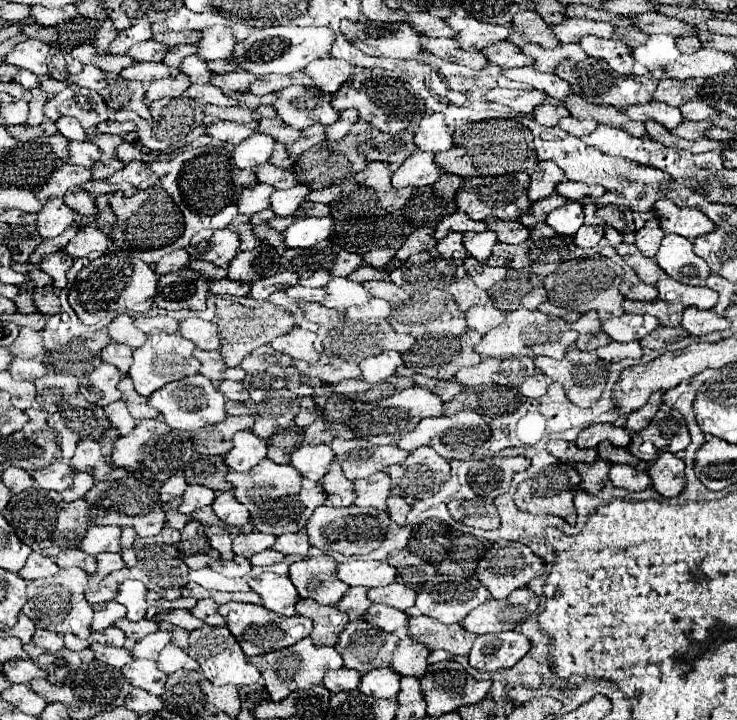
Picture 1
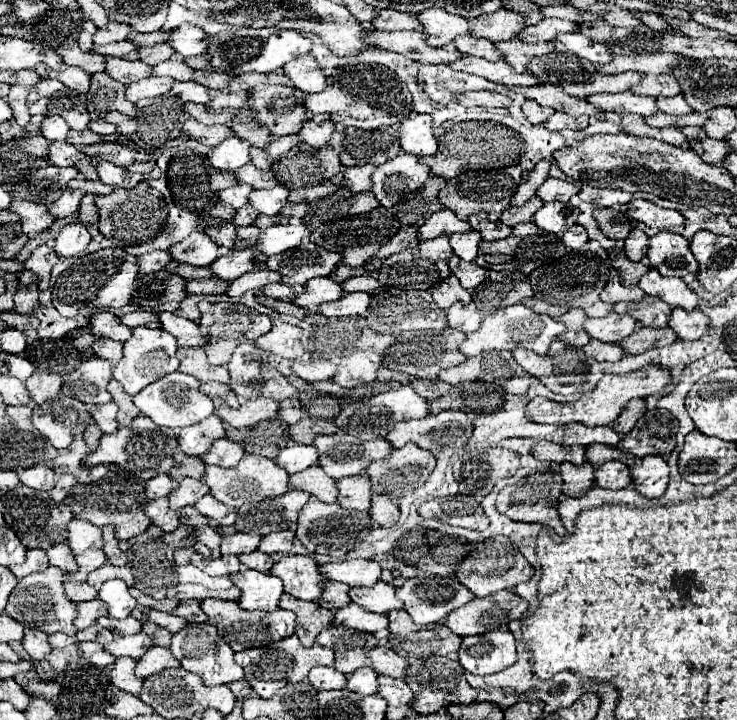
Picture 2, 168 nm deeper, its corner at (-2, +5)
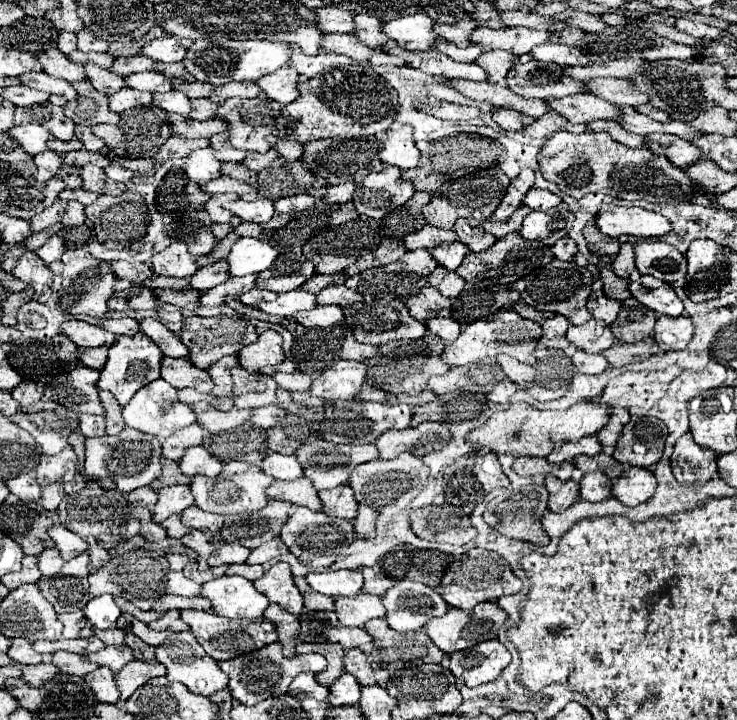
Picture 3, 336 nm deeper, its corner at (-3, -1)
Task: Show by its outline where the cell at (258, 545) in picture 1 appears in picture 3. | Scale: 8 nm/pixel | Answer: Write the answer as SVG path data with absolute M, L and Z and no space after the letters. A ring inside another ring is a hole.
M223 544L219 548L215 548L215 552L209 556L207 564L209 566L221 566L221 564L237 564L237 562L245 562L249 556L249 550L239 546L239 544Z

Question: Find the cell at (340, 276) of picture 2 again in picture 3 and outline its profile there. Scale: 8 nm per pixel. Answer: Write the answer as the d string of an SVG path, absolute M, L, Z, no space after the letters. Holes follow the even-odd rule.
M315 274L313 278L309 278L307 282L303 282L303 290L311 292L311 294L319 294L323 288L327 288L329 284L333 284L335 278L333 276L323 276L323 274Z

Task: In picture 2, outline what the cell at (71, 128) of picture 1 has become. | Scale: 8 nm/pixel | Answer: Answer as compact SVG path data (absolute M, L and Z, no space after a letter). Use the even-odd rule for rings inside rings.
M58 114L46 116L44 122L42 122L42 136L46 136L52 142L54 140L66 140L68 132L70 132L68 122L62 116L58 116Z

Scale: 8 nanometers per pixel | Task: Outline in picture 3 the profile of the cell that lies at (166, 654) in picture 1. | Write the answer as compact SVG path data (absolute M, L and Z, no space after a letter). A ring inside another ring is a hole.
M133 660L127 666L123 666L115 674L115 682L121 692L121 702L125 702L143 682L147 682L149 678L155 678L155 676L165 676L165 670L163 670L163 666L159 666L159 662Z

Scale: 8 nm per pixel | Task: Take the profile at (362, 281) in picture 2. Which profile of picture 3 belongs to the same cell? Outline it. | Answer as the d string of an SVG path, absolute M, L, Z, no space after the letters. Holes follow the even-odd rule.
M341 284L341 286L327 286L317 294L317 304L335 304L335 306L351 306L351 302L363 302L361 292L357 286L351 288L351 284ZM345 288L345 290L343 290Z

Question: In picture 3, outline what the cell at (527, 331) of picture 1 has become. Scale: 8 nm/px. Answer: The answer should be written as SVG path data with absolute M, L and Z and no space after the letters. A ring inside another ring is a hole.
M497 312L493 316L487 316L485 320L475 320L471 324L465 324L459 338L451 344L445 344L441 358L449 366L463 366L469 362L477 362L481 358L495 358L497 354L509 354L523 364L535 364L533 350L539 338L541 330L537 322L525 320L517 312Z

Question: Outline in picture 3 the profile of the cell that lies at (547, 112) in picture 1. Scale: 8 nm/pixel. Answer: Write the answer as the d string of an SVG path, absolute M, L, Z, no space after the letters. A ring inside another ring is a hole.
M497 108L493 112L493 120L503 128L503 130L521 130L525 126L527 116L517 114L515 110L507 110L507 108Z

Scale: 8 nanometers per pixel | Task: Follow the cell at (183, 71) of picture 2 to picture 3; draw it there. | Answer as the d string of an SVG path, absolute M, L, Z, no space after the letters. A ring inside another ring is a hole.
M153 70L127 76L125 86L135 88L135 90L147 90L147 92L169 92L171 90L169 78L159 72L153 72Z

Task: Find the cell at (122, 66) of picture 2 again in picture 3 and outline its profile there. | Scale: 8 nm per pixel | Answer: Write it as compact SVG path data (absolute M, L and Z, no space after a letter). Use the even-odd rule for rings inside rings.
M85 64L83 68L85 68L85 78L93 84L93 88L99 90L99 92L103 92L103 94L107 94L107 96L119 92L125 86L123 76L111 74L105 68L99 68L95 64Z

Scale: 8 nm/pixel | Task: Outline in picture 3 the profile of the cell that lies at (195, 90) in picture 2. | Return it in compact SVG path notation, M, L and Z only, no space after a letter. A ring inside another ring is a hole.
M171 90L165 94L153 94L153 104L161 110L167 110L167 112L177 112L177 114L191 112L191 100L179 90Z

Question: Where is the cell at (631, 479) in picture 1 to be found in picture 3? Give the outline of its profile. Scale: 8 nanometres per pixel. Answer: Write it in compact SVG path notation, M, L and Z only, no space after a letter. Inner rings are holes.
M585 472L579 480L579 496L587 502L601 502L611 496L611 480L599 472Z

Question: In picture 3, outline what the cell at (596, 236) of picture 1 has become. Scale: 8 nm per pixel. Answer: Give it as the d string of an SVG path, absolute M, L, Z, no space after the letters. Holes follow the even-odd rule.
M567 236L567 238L561 238L553 248L551 248L551 254L555 254L557 260L571 260L577 252L577 246L575 242Z

